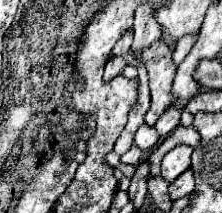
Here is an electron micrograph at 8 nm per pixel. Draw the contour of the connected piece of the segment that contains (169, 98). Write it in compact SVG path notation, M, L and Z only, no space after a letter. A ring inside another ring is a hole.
M155 41L151 47L143 51L127 51L125 55L111 57L105 65L105 75L103 81L111 81L117 75L123 73L127 65L145 65L149 73L149 89L151 89L151 107L145 115L145 125L153 127L155 121L177 101L177 97L171 91L177 65L171 59L173 49L165 41Z

